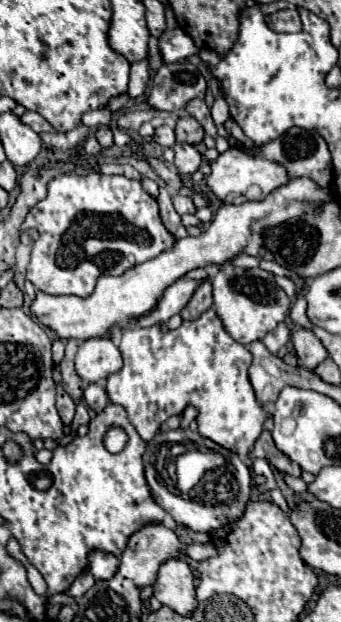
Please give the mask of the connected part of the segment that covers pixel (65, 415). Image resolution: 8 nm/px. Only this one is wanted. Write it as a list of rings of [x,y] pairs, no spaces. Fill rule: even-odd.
[[[57,393],[57,403],[62,414],[62,422],[64,424],[70,424],[76,411],[76,405],[73,399],[66,394]]]

